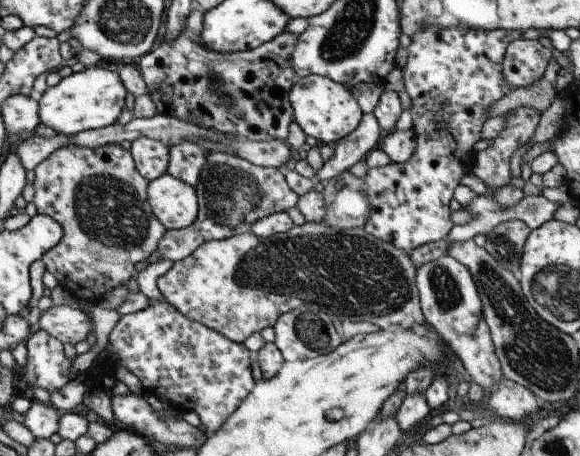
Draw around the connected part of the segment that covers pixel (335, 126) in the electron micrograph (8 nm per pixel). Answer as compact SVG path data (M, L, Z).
M320 75L297 78L288 91L293 121L305 136L312 136L318 145L332 144L350 134L360 122L362 112L352 93L340 83Z

